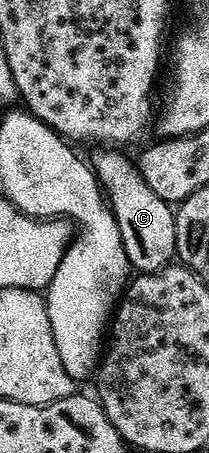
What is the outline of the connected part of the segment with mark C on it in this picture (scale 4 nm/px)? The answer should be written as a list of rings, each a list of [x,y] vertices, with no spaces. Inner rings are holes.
[[[108,147],[103,151],[96,151],[93,157],[90,157],[92,172],[96,174],[97,181],[100,182],[101,189],[106,194],[106,200],[112,210],[112,214],[116,216],[118,223],[118,231],[122,231],[122,247],[126,249],[126,259],[129,266],[137,274],[157,273],[168,268],[177,260],[176,256],[176,214],[173,206],[167,201],[158,199],[158,195],[154,195],[154,191],[150,191],[148,184],[140,178],[140,172],[137,166],[128,157],[123,157],[123,152],[117,151],[115,148]]]

